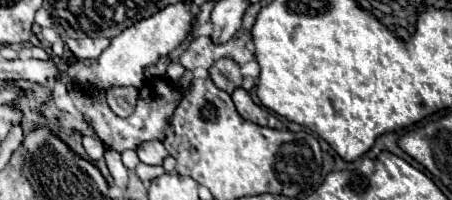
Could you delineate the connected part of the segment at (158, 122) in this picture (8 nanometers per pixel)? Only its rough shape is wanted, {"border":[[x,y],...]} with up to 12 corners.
{"border":[[151,79],[129,117],[99,89],[67,83],[75,107],[115,151],[163,141],[193,81]]}

